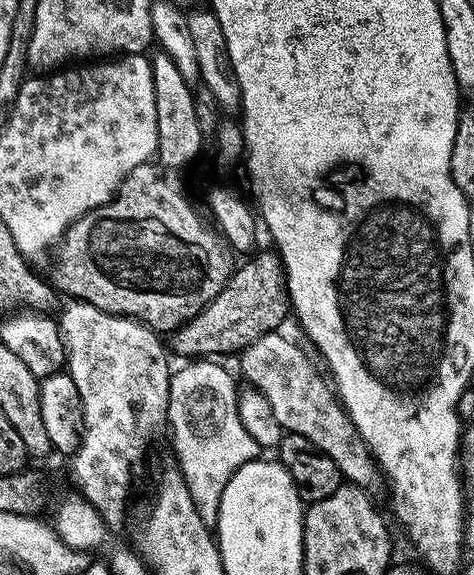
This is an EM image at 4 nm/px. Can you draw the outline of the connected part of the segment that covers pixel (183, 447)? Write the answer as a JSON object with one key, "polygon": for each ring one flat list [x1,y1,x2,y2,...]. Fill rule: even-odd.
{"polygon":[[197,359,172,374,169,401,167,402,167,420,173,435,173,447,179,459,178,466,183,472,193,505,200,514,205,527,214,530,219,524,221,496,233,477,233,473,252,460,258,458,261,448,249,435,238,411,239,387,235,385,232,375,213,359]]}

